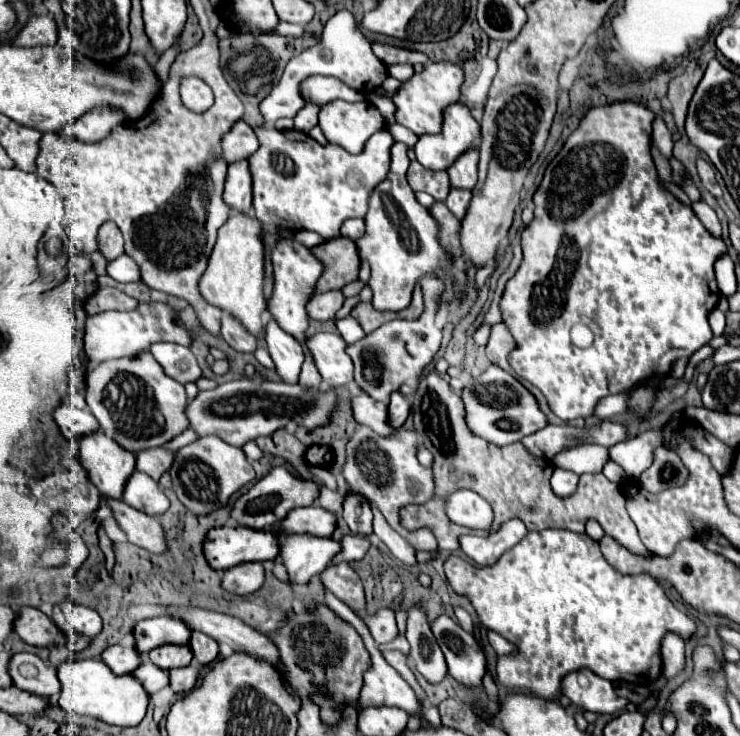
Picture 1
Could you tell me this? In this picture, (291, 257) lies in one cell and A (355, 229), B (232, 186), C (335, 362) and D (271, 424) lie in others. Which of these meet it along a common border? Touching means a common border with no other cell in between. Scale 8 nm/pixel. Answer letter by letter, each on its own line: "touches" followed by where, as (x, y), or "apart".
A: apart
B: apart
C: touches (314, 360)
D: touches (309, 385)

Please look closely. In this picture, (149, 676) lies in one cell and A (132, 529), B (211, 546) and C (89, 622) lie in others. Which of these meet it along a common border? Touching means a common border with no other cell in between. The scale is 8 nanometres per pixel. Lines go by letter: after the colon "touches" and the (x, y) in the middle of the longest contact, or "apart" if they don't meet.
A: apart
B: apart
C: apart

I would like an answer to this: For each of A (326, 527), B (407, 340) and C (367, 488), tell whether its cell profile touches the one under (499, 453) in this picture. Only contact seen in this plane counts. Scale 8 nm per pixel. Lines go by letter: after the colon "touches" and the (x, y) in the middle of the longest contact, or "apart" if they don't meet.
A: apart
B: touches (422, 376)
C: touches (421, 505)

